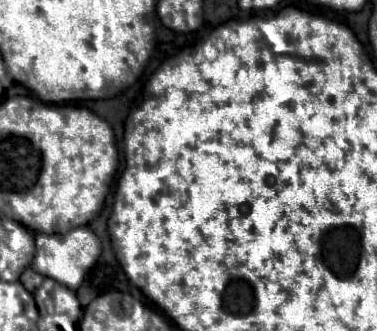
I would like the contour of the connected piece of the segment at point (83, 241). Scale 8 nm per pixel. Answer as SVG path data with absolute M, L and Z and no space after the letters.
M85 226L73 228L67 234L53 234L53 236L37 234L35 246L37 246L37 252L35 252L35 258L31 264L33 270L47 276L47 278L57 280L59 284L63 284L71 290L77 290L81 286L81 282L84 281L85 276L94 267L99 254L101 254L99 238Z

